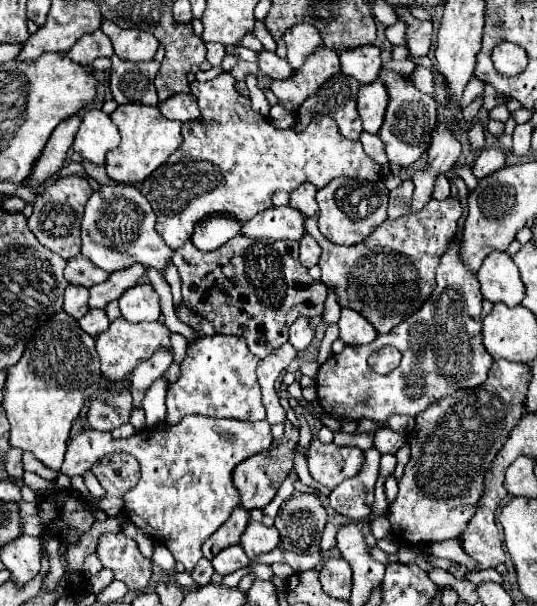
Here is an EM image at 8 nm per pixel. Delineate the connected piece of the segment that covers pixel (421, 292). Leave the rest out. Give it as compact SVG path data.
M446 198L446 200L430 200L422 210L414 212L414 214L404 214L396 220L384 220L362 244L354 246L354 248L342 248L332 244L330 240L326 240L318 226L316 226L316 218L306 220L306 232L320 244L322 248L322 256L320 256L320 270L322 270L322 278L320 282L326 288L332 288L336 292L336 300L340 306L348 306L352 310L356 310L358 314L362 314L374 328L378 334L388 334L392 328L396 328L398 322L406 320L408 316L412 316L414 312L418 312L422 308L422 304L430 298L432 290L436 288L434 276L436 276L436 268L440 266L440 260L444 256L444 252L448 250L448 244L454 240L456 232L458 232L458 220L462 216L462 206L456 198Z

